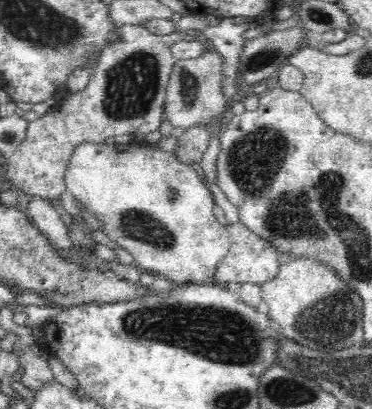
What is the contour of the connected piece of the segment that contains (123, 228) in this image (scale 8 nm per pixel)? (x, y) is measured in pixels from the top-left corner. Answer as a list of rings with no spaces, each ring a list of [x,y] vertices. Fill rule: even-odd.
[[[136,140],[112,145],[102,142],[78,144],[66,168],[65,185],[79,206],[94,213],[102,222],[106,236],[133,256],[133,266],[162,273],[169,282],[211,282],[218,263],[232,246],[226,225],[219,223],[212,211],[215,203],[209,185],[191,166],[182,164],[174,153],[140,146]]]

